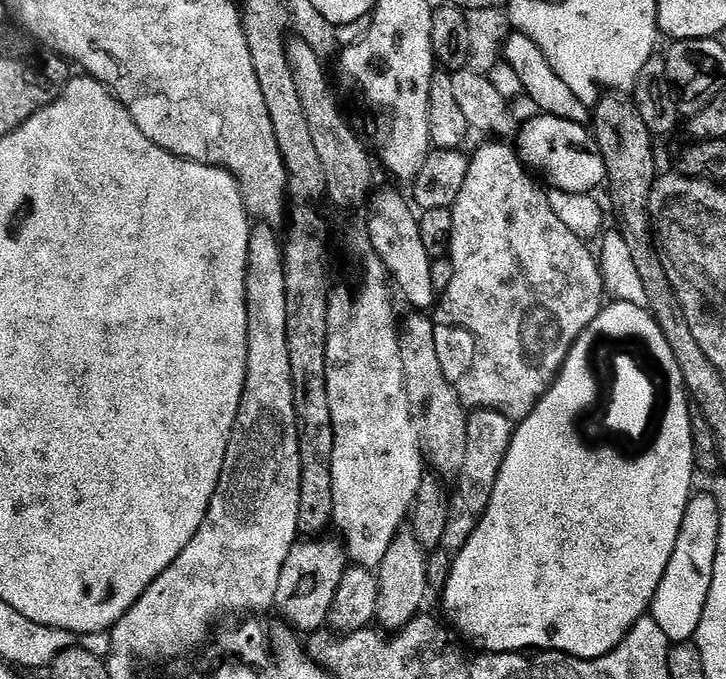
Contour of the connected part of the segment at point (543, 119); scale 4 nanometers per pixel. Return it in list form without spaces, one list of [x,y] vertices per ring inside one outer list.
[[[538,114],[540,116],[530,119],[517,131],[516,149],[519,158],[525,167],[535,171],[545,170],[550,176],[550,184],[562,191],[571,193],[589,193],[590,189],[605,181],[603,159],[597,154],[582,152],[558,140],[559,119],[551,114]]]

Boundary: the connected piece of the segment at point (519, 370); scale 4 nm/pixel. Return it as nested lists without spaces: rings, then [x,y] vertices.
[[[441,350],[438,360],[443,366],[447,381],[454,386],[459,396],[461,407],[467,410],[496,409],[511,420],[520,420],[529,415],[554,376],[553,368],[548,365],[544,364],[538,368],[537,364],[532,362],[531,354],[533,355],[528,350],[522,352],[473,350],[450,353]]]

